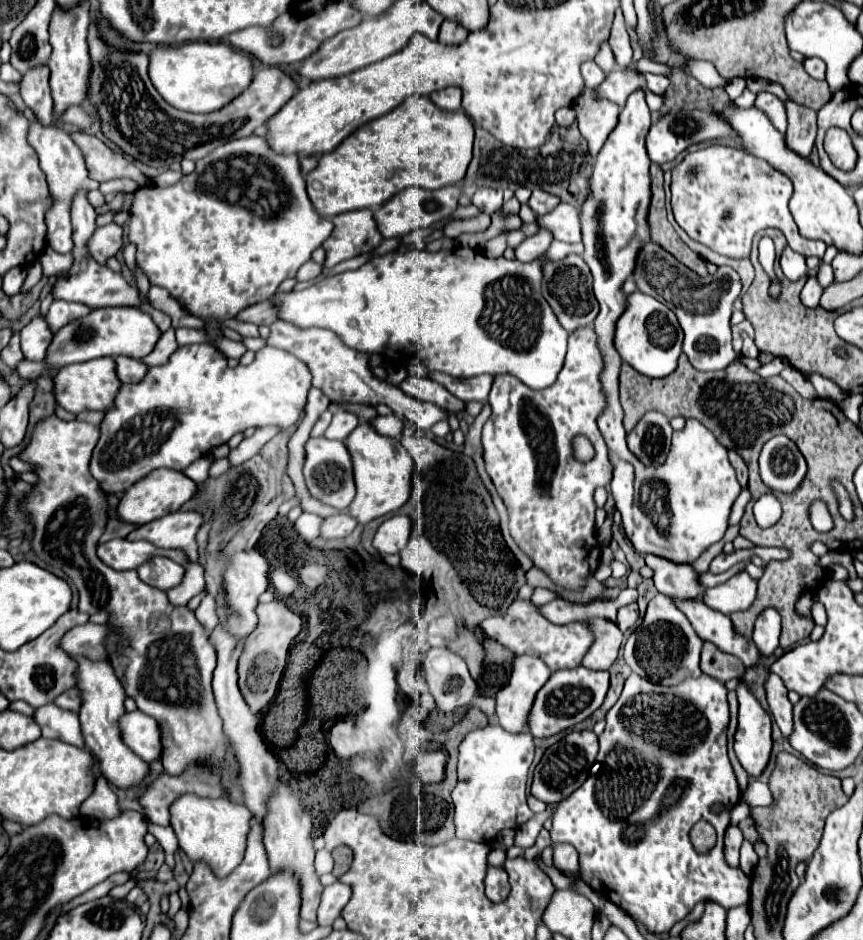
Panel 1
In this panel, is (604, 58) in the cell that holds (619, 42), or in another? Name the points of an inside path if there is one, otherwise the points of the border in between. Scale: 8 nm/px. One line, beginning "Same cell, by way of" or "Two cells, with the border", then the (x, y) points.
Two cells, with the border (608, 40), (615, 57), (615, 62), (617, 63), (617, 68)

